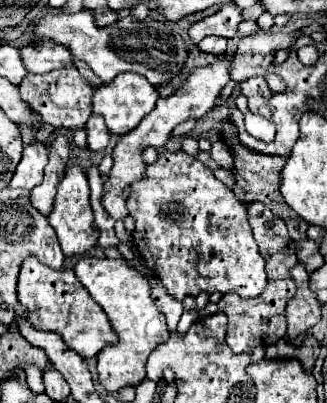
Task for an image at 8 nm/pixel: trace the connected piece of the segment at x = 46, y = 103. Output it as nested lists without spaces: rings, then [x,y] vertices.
[[[67,65],[55,71],[49,71],[45,75],[27,75],[23,79],[23,83],[19,85],[19,93],[21,99],[33,109],[37,111],[45,123],[53,125],[53,127],[65,127],[65,129],[79,129],[87,123],[89,115],[91,115],[91,97],[95,93],[95,87],[85,81],[75,65]]]

